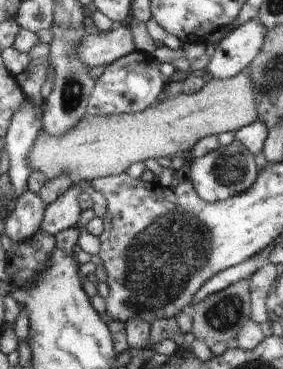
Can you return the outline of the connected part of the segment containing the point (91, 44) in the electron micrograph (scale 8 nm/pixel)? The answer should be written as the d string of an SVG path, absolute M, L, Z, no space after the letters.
M119 24L107 32L83 36L75 54L79 56L79 62L90 69L92 66L107 66L135 50L129 26Z

